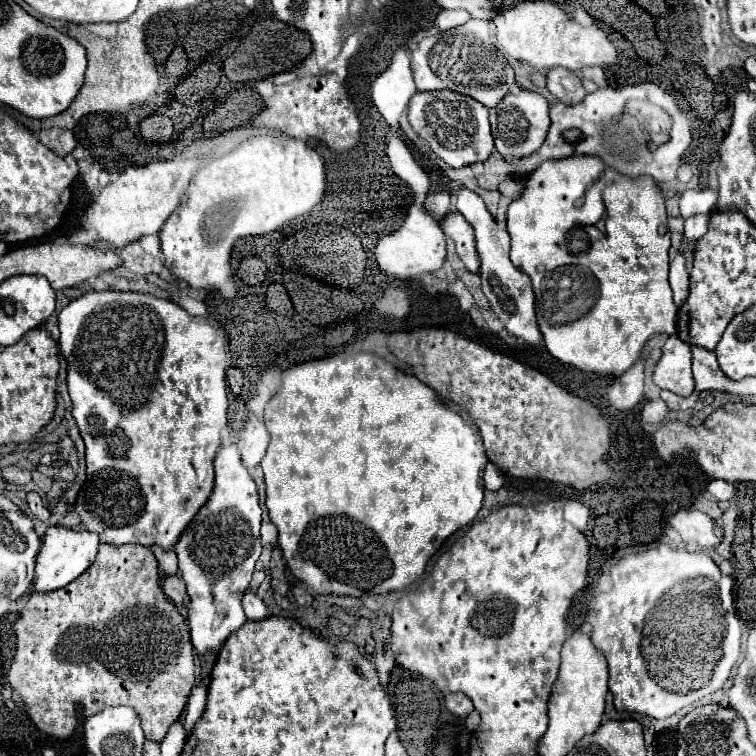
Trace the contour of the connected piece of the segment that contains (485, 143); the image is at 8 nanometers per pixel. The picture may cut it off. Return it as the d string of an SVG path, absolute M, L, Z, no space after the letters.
M416 92L408 104L408 122L414 128L414 132L428 142L432 152L452 168L484 162L494 150L488 108L460 92Z

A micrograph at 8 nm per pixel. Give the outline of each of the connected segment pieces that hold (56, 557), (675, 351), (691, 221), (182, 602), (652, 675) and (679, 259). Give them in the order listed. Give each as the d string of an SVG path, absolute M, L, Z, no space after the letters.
M52 526L46 530L42 546L40 546L40 554L38 554L38 562L36 562L36 580L34 580L34 590L36 592L52 592L58 588L64 588L66 584L70 584L72 580L76 580L82 572L86 572L98 552L98 536L82 530L70 530L64 526Z
M670 336L662 346L662 358L658 360L652 376L654 384L662 390L670 390L678 396L690 396L694 390L692 378L692 354L690 346L678 336Z
M698 214L698 216L690 216L686 220L686 226L684 226L684 234L690 242L696 242L700 236L706 234L706 228L708 228L708 214Z
M164 574L162 580L160 580L160 586L164 590L164 594L182 610L188 608L190 604L190 598L186 594L186 586L182 582L182 578L178 574Z
M660 544L658 548L624 556L612 566L610 578L612 590L594 596L586 622L592 626L592 644L608 660L608 688L614 694L616 710L668 718L724 686L740 652L742 622L734 610L732 578L722 576L710 556L704 552L672 550Z
M676 256L670 262L670 286L674 290L674 302L680 306L688 296L688 272L684 266L684 256Z

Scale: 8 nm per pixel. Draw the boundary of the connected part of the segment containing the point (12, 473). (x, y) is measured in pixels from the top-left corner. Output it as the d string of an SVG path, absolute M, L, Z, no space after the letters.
M8 466L8 468L4 468L2 470L2 476L4 476L4 480L8 482L8 484L18 484L18 486L22 486L20 484L20 480L24 482L24 484L28 484L32 478L28 476L28 470L22 470L22 468L18 468L18 466Z

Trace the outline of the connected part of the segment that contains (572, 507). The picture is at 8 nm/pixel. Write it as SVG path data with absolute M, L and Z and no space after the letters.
M568 500L566 506L564 506L564 516L566 516L568 522L576 524L576 528L584 532L590 512L588 512L588 508L586 508L582 502L578 502L578 500Z

